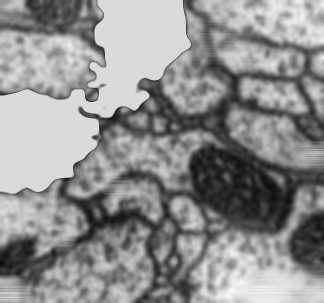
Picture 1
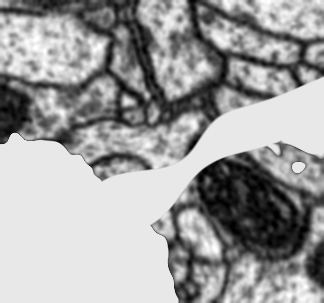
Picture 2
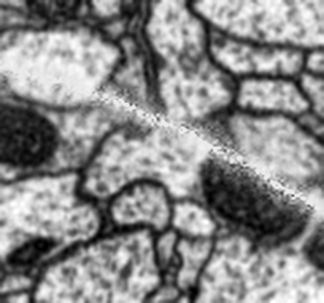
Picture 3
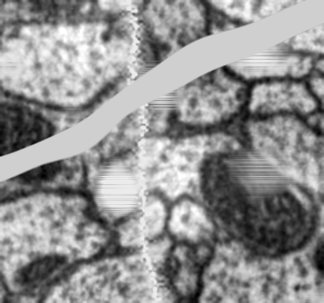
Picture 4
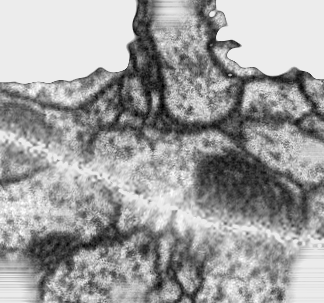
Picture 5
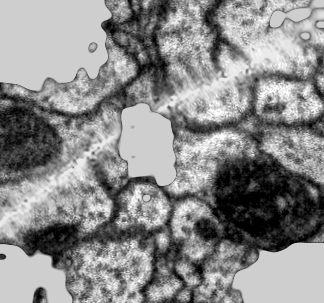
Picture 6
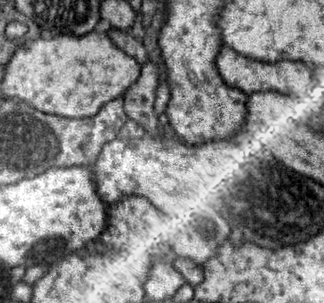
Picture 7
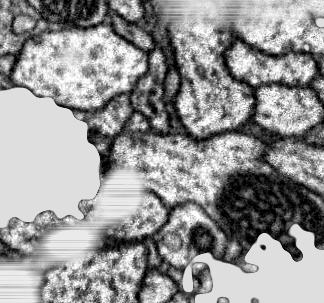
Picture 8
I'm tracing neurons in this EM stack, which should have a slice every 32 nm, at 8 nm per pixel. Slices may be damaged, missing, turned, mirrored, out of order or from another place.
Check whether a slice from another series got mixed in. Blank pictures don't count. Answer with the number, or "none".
none

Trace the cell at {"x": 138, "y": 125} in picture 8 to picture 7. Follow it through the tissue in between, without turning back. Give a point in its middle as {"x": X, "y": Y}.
{"x": 132, "y": 130}

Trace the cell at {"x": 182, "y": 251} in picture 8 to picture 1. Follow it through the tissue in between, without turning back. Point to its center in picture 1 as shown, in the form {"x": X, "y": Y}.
{"x": 183, "y": 209}

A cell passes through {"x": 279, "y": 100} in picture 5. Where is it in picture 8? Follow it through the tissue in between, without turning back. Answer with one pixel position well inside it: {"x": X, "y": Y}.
{"x": 285, "y": 111}

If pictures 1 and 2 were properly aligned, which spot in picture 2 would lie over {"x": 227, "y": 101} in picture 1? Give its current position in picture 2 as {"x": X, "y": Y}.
{"x": 210, "y": 76}

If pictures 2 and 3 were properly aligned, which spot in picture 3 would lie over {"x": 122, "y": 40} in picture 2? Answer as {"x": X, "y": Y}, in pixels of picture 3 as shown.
{"x": 127, "y": 56}

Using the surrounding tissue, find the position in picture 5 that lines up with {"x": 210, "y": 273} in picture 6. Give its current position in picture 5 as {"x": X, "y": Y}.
{"x": 211, "y": 279}

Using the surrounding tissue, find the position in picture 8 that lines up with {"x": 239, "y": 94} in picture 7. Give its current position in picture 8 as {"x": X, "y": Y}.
{"x": 245, "y": 86}

